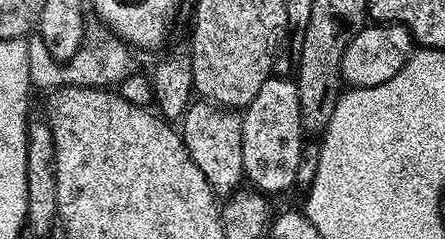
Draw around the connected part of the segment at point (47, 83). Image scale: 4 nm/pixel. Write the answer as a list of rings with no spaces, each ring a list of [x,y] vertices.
[[[39,35],[31,36],[28,42],[27,58],[30,62],[30,79],[33,88],[56,91],[61,88],[105,88],[120,84],[122,79],[137,72],[135,54],[119,38],[111,38],[98,45],[84,45],[66,64],[51,58]]]

